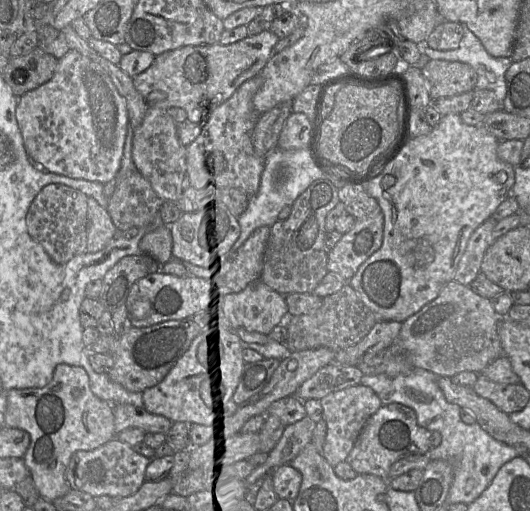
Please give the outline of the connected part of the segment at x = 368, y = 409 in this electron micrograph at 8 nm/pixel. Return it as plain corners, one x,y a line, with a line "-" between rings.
361,384
333,392
322,398
320,403
327,426
323,456
334,467
346,461
365,424
383,403
373,389

